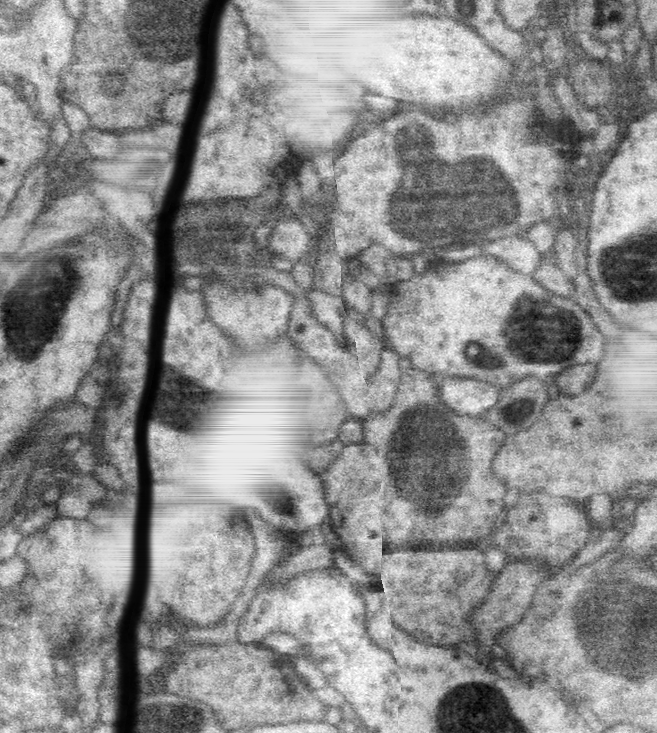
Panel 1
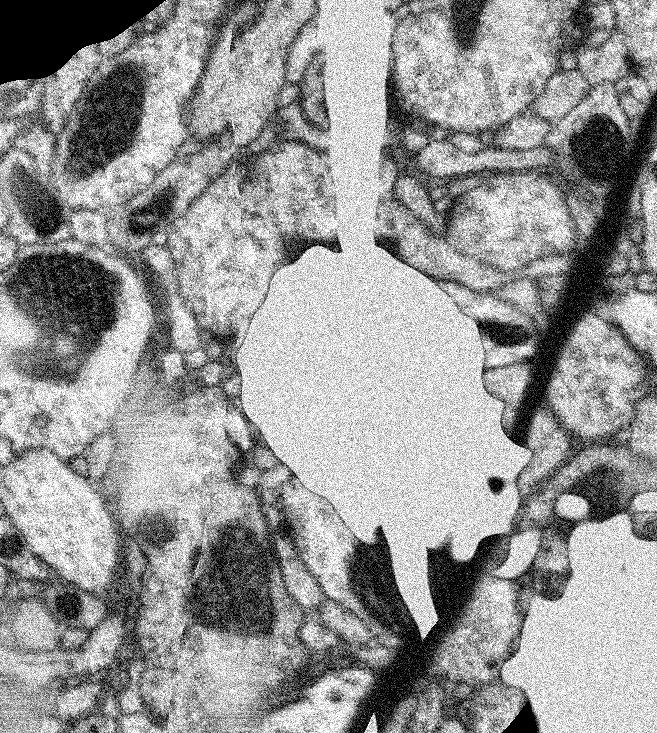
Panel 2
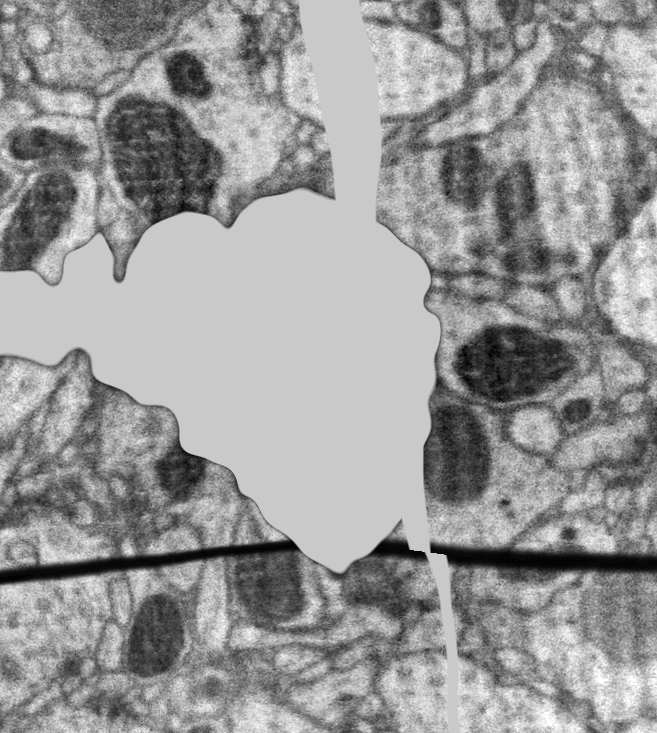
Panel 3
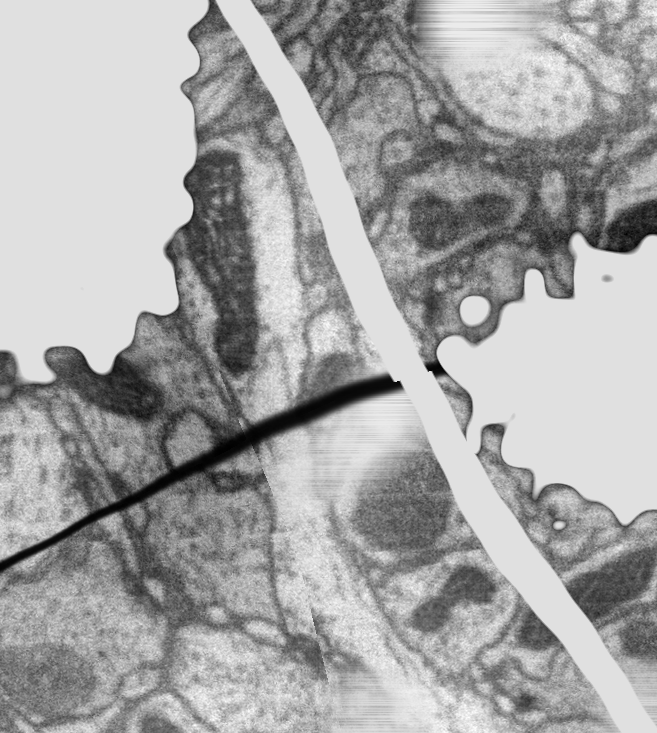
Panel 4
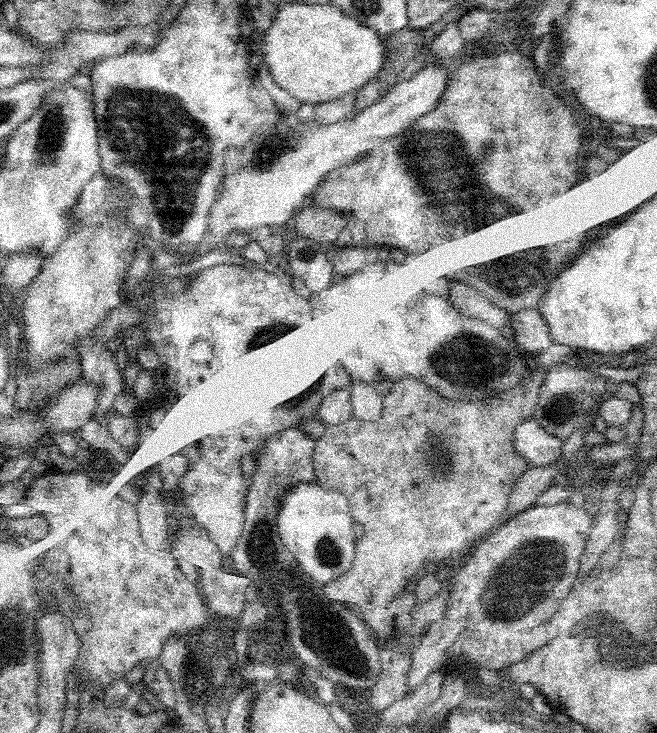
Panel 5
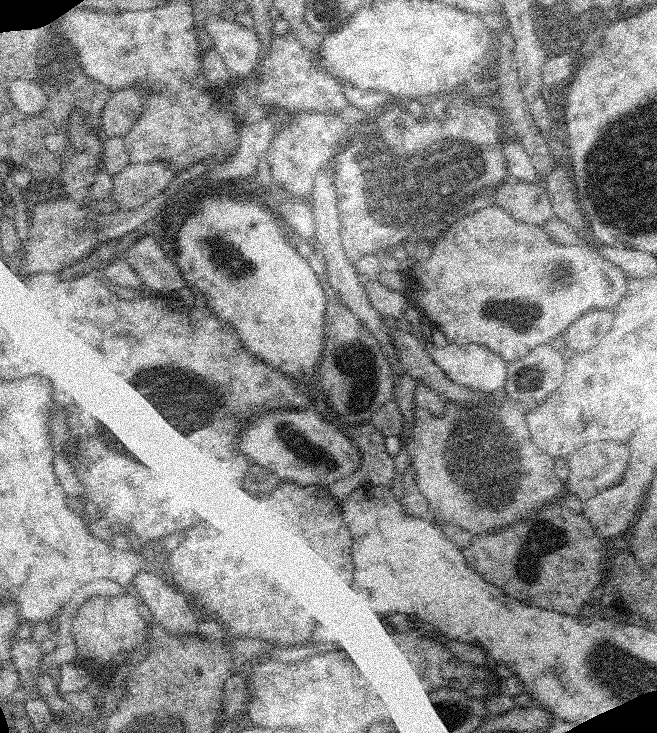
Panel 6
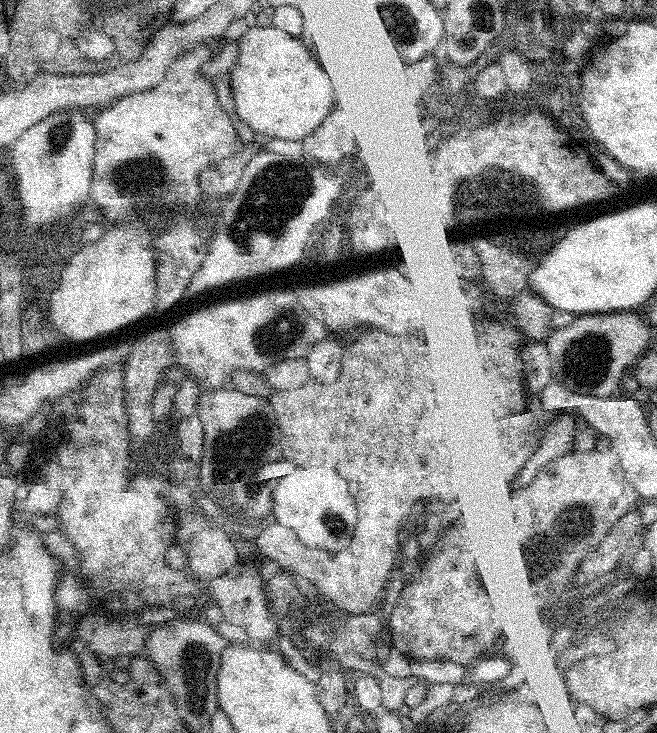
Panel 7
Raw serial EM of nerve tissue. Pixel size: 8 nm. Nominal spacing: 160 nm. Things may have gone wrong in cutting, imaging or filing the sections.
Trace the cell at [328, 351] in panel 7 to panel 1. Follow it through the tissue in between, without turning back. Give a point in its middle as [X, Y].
[379, 391]

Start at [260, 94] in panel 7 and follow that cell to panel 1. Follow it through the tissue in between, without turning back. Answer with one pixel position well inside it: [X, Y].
[434, 61]

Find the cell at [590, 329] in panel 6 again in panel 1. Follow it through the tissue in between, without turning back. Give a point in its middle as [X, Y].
[573, 381]

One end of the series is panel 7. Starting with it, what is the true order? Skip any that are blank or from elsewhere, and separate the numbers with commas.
7, 5, 3, 2, 1, 6, 4

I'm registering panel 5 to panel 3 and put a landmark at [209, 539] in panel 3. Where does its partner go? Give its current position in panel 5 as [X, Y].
[230, 540]

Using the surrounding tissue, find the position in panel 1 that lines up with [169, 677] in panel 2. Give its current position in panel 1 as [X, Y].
[563, 90]

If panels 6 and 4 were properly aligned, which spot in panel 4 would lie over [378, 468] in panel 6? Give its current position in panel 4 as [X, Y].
[288, 464]

